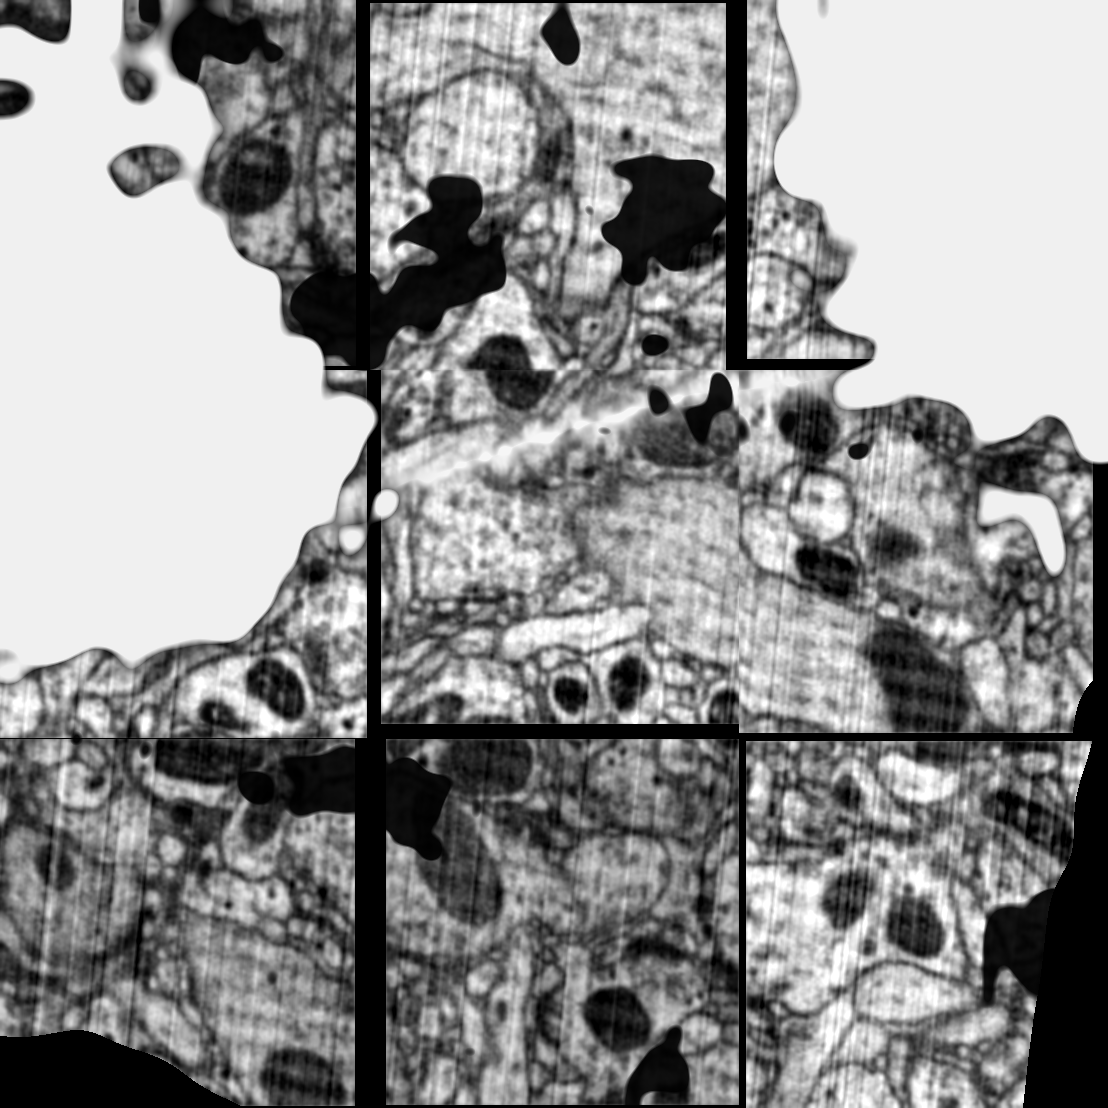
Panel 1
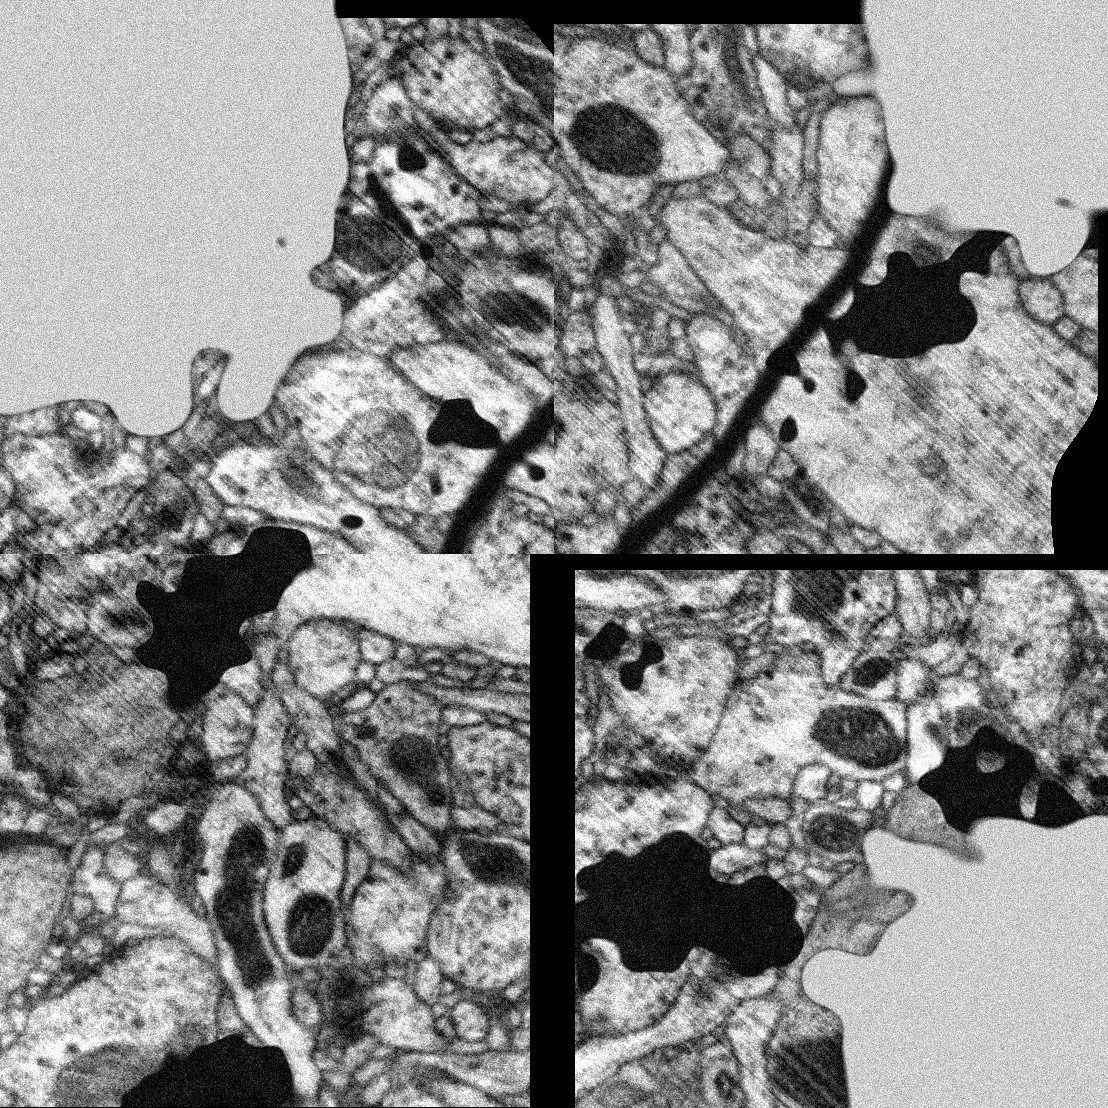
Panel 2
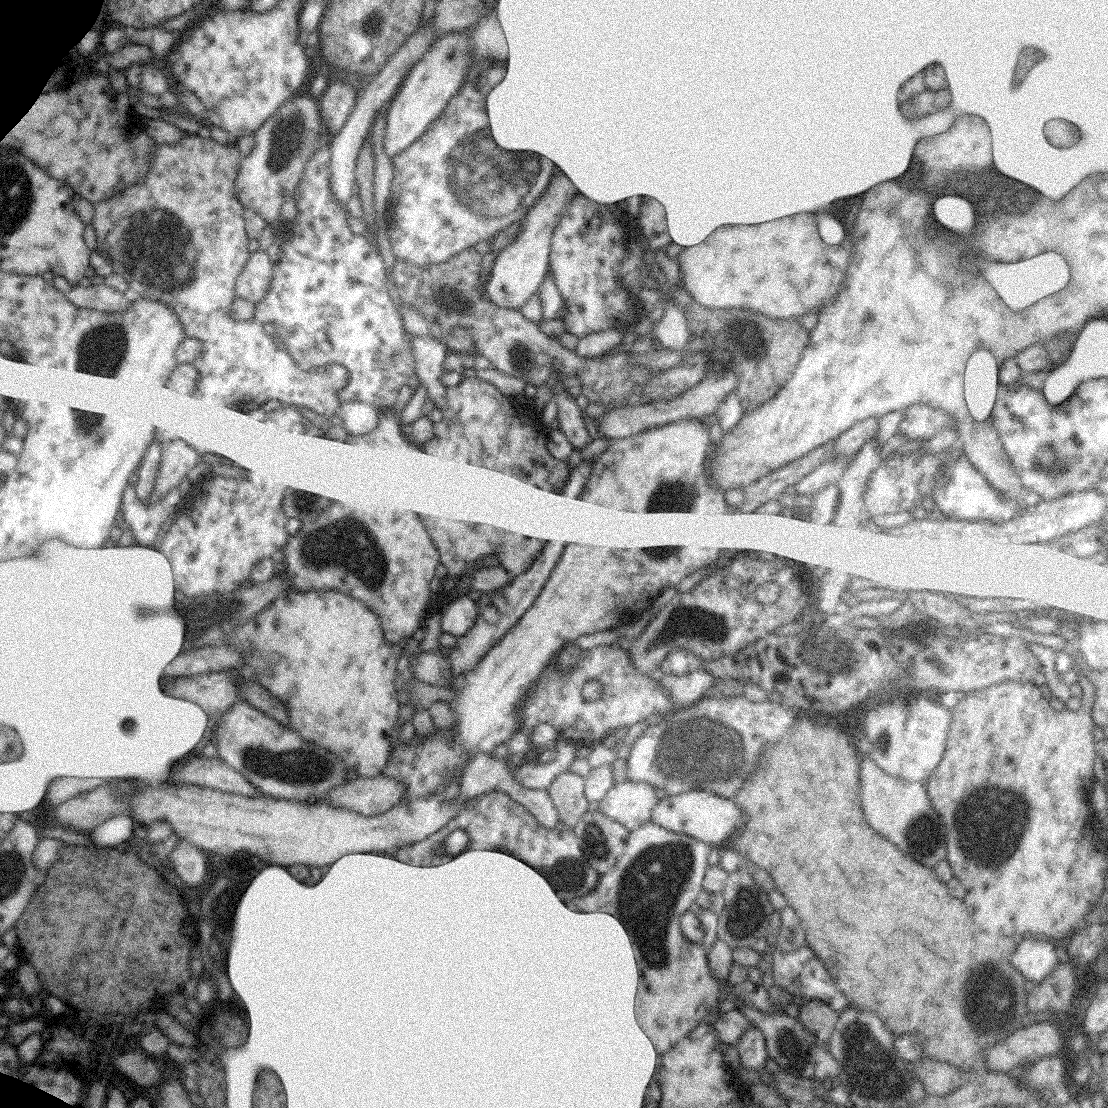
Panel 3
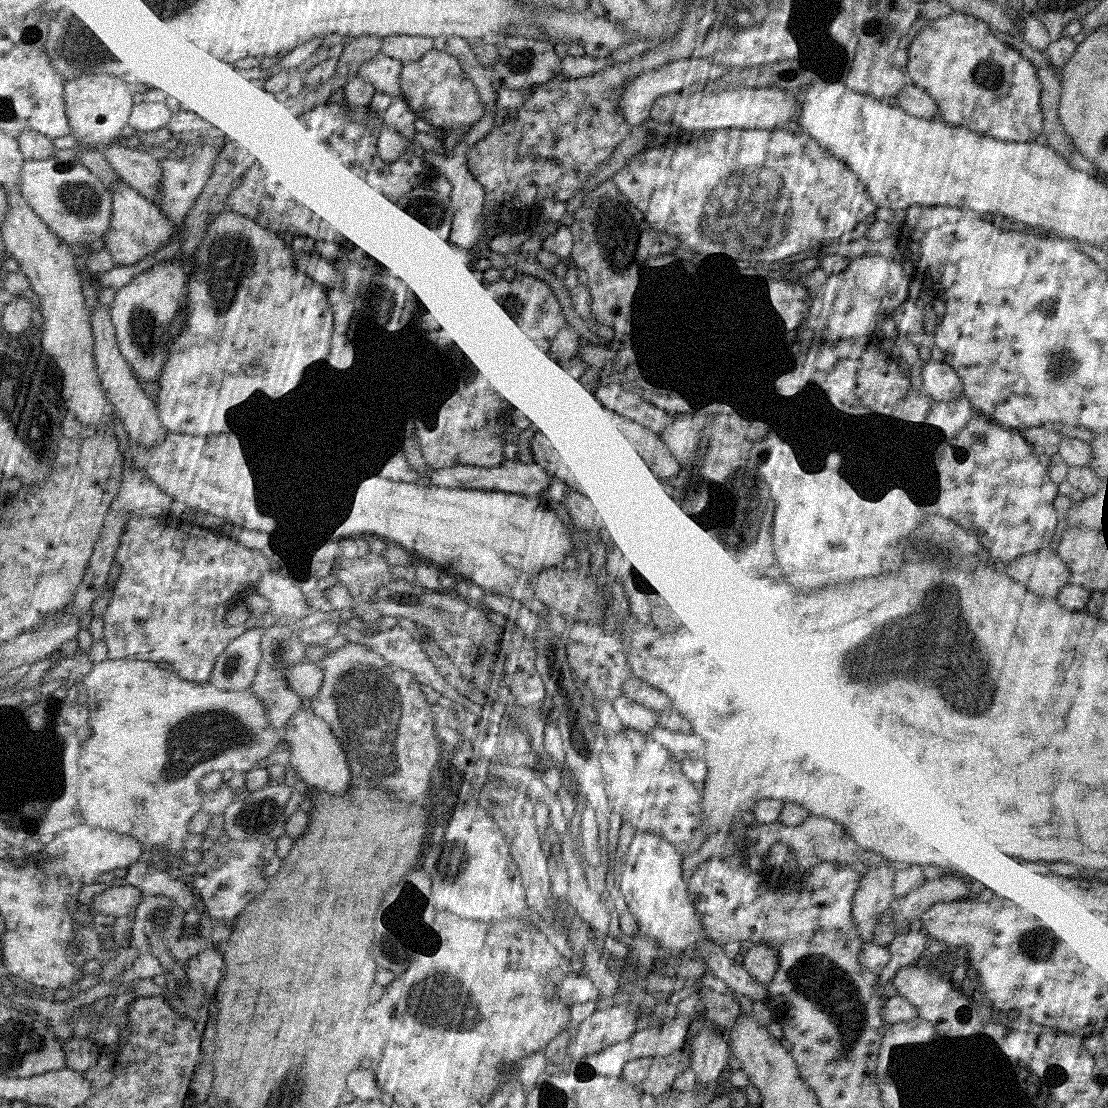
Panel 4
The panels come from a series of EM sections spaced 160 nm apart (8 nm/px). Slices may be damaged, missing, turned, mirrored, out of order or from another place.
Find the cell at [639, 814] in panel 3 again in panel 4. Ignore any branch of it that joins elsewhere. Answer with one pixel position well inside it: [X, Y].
[306, 678]

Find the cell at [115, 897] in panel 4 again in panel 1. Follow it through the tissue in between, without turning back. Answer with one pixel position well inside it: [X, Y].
[756, 800]

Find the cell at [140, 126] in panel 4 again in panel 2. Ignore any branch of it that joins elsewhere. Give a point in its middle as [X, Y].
[377, 649]

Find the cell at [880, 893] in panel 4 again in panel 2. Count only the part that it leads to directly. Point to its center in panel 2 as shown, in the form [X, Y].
[766, 549]

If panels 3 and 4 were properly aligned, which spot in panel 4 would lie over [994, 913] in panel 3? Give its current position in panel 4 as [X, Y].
[376, 1034]

